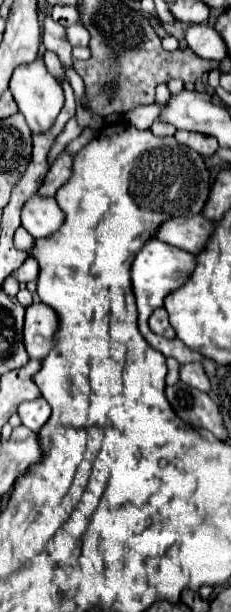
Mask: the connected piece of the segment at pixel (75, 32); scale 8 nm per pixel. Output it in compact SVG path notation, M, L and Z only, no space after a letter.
M73 24L66 29L73 46L89 46L89 32L81 24Z

